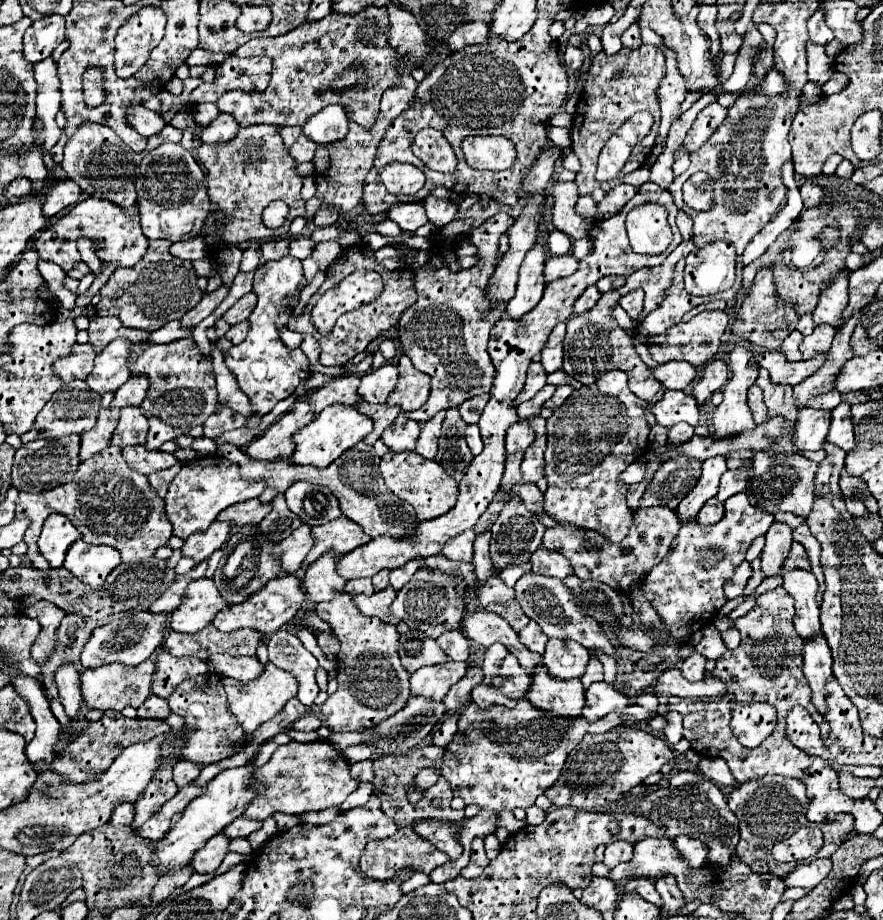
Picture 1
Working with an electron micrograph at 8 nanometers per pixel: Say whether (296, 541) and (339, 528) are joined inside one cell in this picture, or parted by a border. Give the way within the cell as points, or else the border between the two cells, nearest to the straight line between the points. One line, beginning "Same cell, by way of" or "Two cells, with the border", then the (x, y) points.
Two cells, with the border (304, 567), (303, 562), (306, 555), (316, 544), (316, 538), (312, 535), (313, 528)

